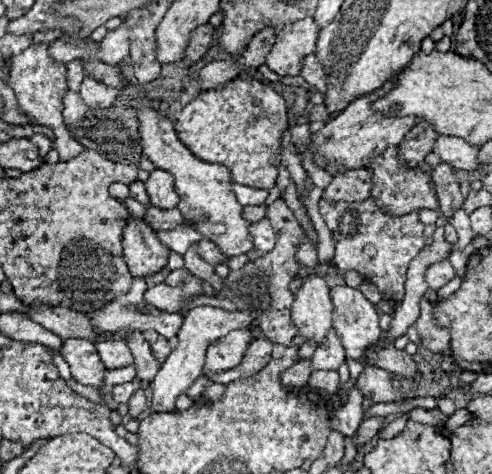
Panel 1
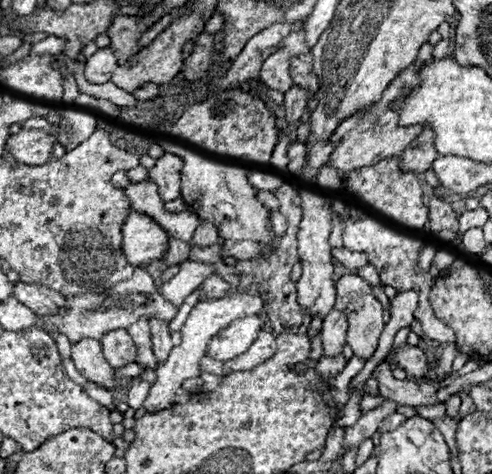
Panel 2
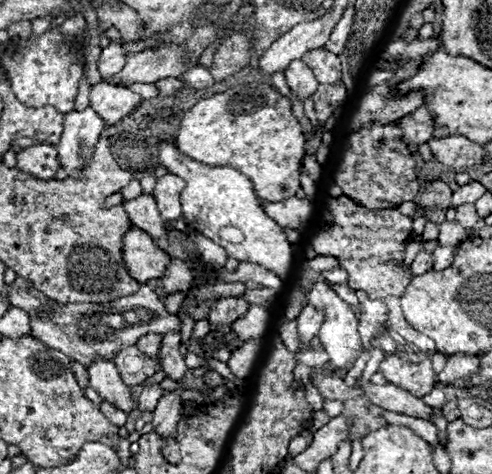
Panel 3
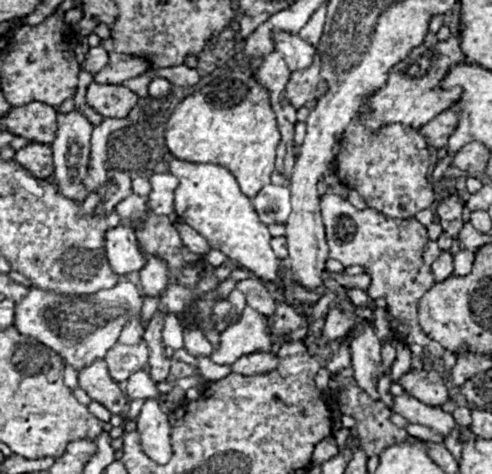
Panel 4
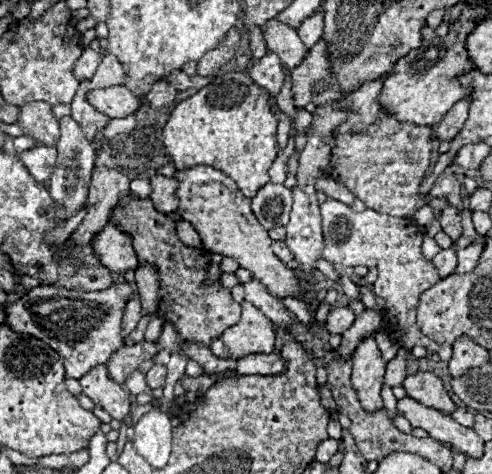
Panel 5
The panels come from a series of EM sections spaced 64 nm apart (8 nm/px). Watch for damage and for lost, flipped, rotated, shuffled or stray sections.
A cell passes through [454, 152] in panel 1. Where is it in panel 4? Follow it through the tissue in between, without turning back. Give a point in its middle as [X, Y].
[473, 158]

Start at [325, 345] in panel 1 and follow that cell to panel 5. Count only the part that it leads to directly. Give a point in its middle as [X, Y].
[340, 320]

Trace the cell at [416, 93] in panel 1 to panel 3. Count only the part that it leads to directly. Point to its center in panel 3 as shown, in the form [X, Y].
[470, 100]

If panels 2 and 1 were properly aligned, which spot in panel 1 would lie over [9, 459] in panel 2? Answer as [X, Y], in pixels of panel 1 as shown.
[7, 464]

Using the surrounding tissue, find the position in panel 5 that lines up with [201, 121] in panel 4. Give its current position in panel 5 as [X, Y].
[201, 121]

